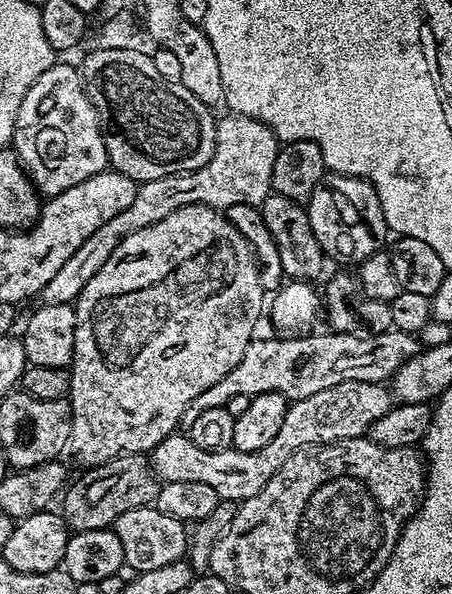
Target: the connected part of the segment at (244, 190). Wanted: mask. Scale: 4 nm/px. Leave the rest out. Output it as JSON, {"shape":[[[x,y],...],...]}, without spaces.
{"shape":[[[229,116],[217,119],[216,148],[212,160],[204,164],[204,168],[196,168],[187,174],[170,174],[167,178],[152,180],[139,185],[136,200],[124,208],[108,224],[100,224],[96,232],[72,256],[52,280],[43,288],[40,295],[45,305],[77,303],[82,294],[84,284],[104,268],[108,256],[116,252],[118,245],[132,232],[140,228],[148,228],[148,224],[156,224],[156,220],[164,220],[164,216],[172,216],[185,206],[211,206],[214,210],[226,211],[232,204],[252,204],[261,207],[267,196],[272,193],[272,168],[276,165],[276,156],[280,149],[278,138],[270,126],[265,126],[255,118]]]}

